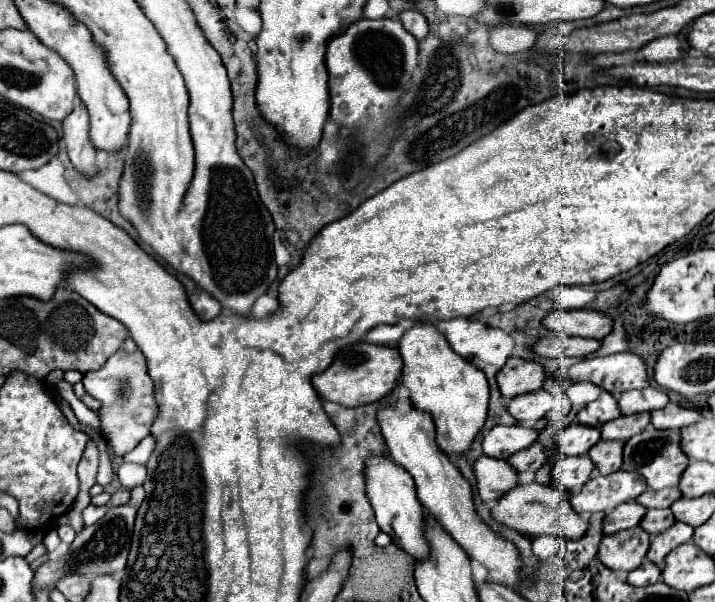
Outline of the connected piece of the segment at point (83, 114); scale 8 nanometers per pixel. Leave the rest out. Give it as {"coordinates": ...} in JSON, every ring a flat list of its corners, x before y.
{"coordinates":[[77,104,61,124,63,124,63,140,67,144,67,152,73,166,83,174,93,176,97,172,95,168,97,150,95,146,91,146,89,140,89,118,85,106]]}

